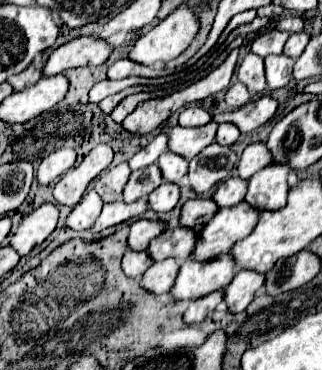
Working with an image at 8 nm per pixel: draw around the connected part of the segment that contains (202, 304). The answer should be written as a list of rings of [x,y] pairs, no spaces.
[[[220,290],[220,292],[216,292],[216,294],[208,294],[208,298],[192,300],[190,306],[186,308],[184,316],[182,316],[184,324],[198,324],[198,322],[202,322],[202,320],[222,302],[222,298],[224,298],[224,294],[222,294],[222,290]]]

